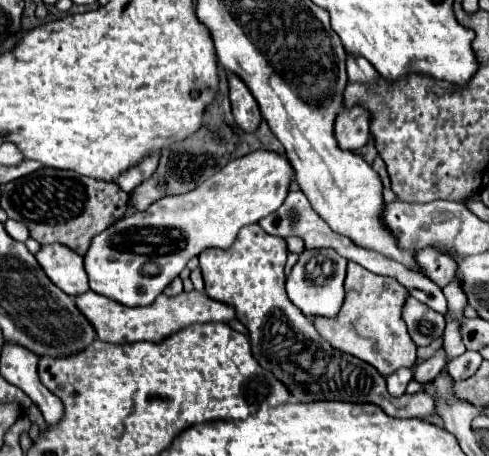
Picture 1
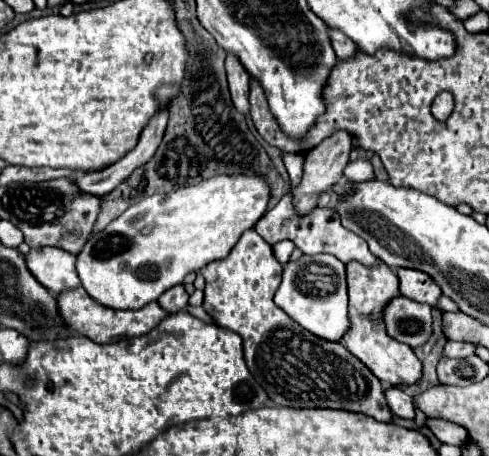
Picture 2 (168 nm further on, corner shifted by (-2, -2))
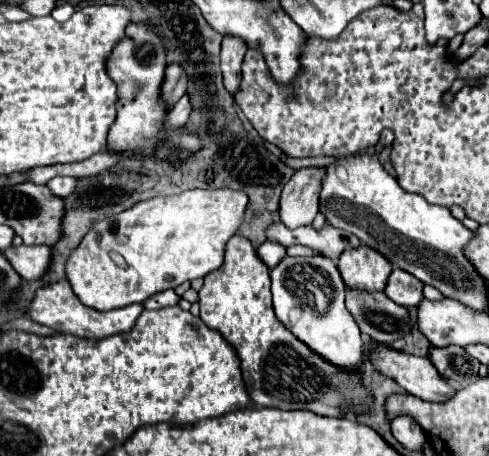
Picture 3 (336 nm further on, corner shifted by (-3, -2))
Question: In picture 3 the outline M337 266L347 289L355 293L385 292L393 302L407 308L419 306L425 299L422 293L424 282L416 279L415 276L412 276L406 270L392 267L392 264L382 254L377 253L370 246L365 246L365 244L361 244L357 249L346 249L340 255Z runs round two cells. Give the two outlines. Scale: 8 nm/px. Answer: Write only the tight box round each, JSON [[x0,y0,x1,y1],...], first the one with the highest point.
[[337,246,392,293],[383,267,425,308]]

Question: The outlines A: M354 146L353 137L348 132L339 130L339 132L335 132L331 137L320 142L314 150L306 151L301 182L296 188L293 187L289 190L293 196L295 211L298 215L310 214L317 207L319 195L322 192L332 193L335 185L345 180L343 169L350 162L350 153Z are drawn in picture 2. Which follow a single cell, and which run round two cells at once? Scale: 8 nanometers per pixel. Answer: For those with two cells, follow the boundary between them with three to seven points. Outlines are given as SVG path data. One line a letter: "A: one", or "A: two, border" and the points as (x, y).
A: one

